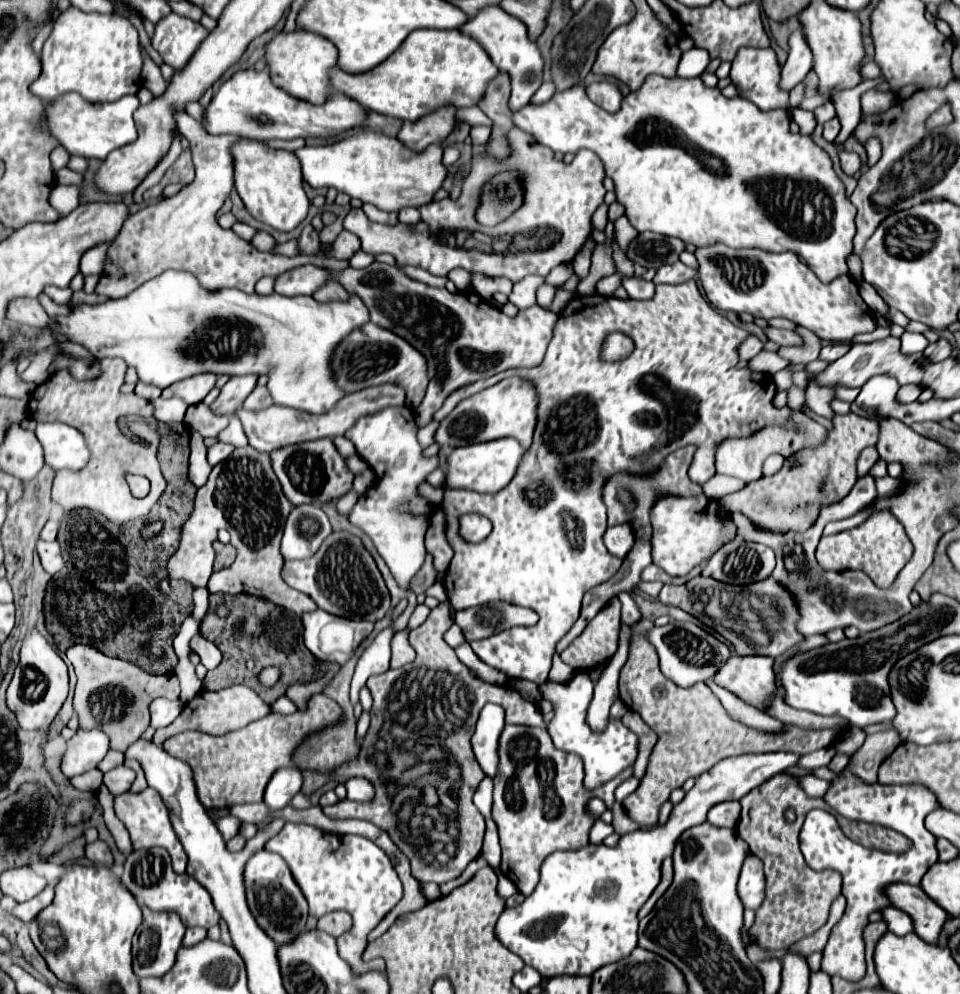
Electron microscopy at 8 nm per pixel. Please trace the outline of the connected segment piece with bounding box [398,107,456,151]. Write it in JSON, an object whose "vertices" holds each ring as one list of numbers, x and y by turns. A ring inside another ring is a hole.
{"vertices":[[444,107,444,111,436,111,436,115,426,115,420,123,404,123,398,139,416,151,422,151,432,143,440,145,440,141,454,129,454,123,456,111]]}

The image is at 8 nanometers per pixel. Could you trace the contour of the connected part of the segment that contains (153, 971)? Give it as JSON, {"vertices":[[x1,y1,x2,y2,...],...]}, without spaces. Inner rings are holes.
{"vertices":[[142,905,142,923,136,929,134,939,132,939,134,973,138,977,162,977,164,973,168,973,168,969,172,969,172,965,176,961,176,953,182,945,184,931,186,931,186,927,178,915,148,911,148,907],[156,939,158,939,158,949,156,949]]}

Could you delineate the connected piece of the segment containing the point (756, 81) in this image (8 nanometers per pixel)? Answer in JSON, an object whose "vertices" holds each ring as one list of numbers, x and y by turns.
{"vertices":[[742,47,732,61,732,71,730,79,738,89,738,95,752,101,760,111,770,111,770,109,788,109,788,93,780,91,778,81,780,81,780,65,776,59,776,53,772,47,766,49,754,49,754,47]]}

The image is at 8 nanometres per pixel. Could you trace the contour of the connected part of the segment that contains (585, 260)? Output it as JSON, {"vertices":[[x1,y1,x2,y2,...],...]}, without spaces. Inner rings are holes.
{"vertices":[[588,239,586,241,586,245,582,247,582,251,576,255,576,259,574,259,574,273,576,273,576,277,578,279,584,279,586,275,588,275,588,269,590,269,590,255,592,255,592,251,594,251,594,241,592,239]]}

